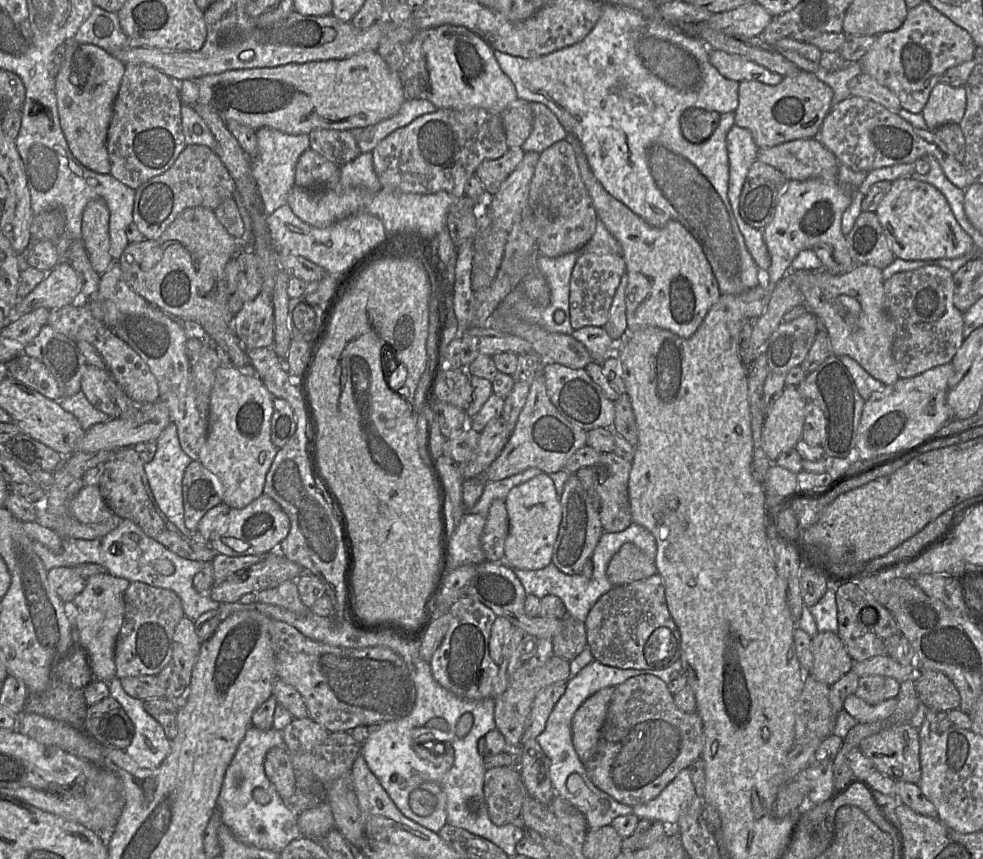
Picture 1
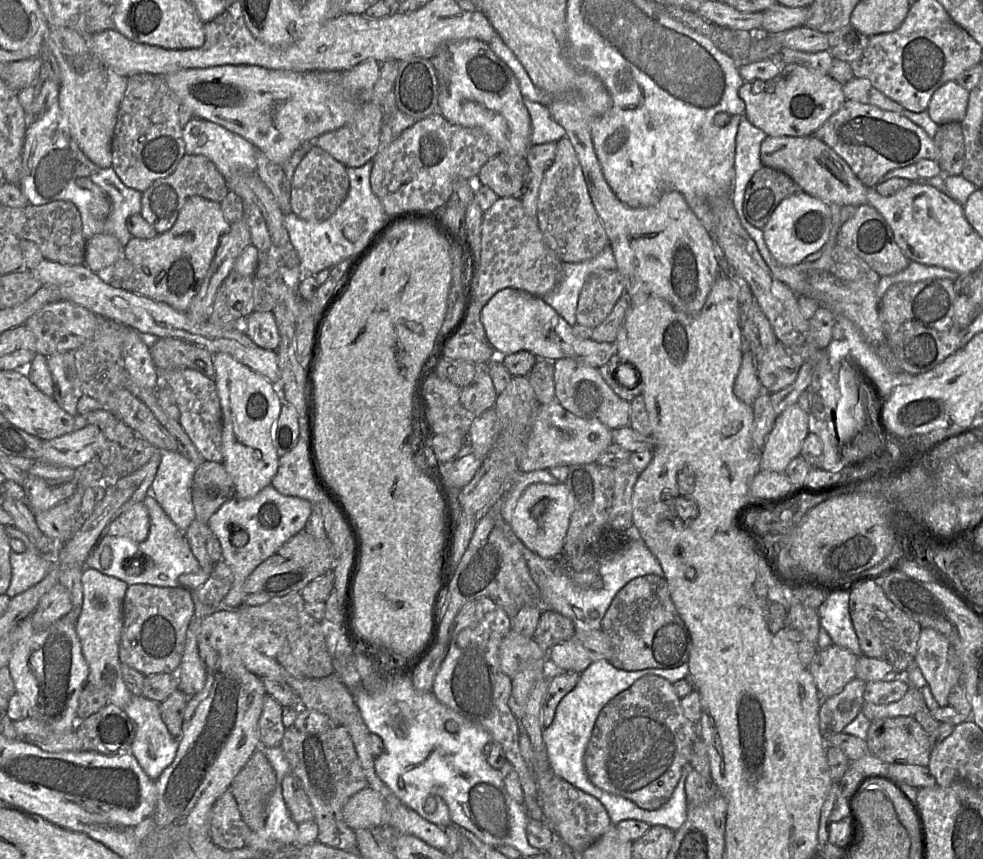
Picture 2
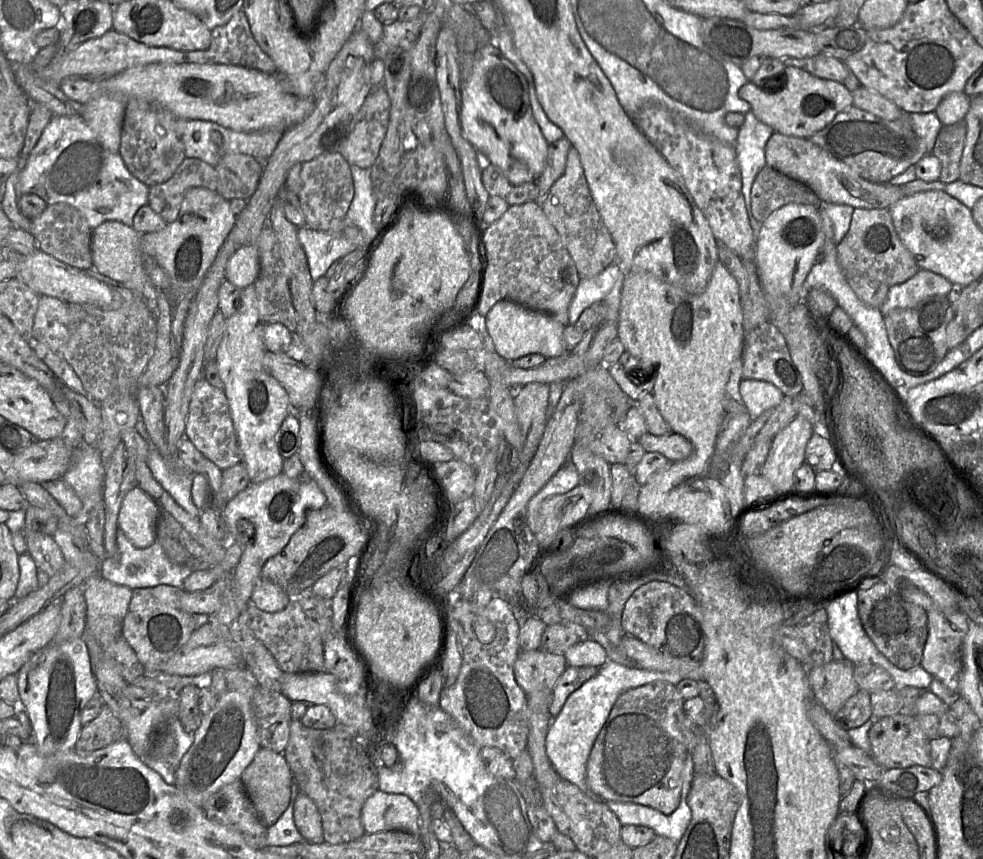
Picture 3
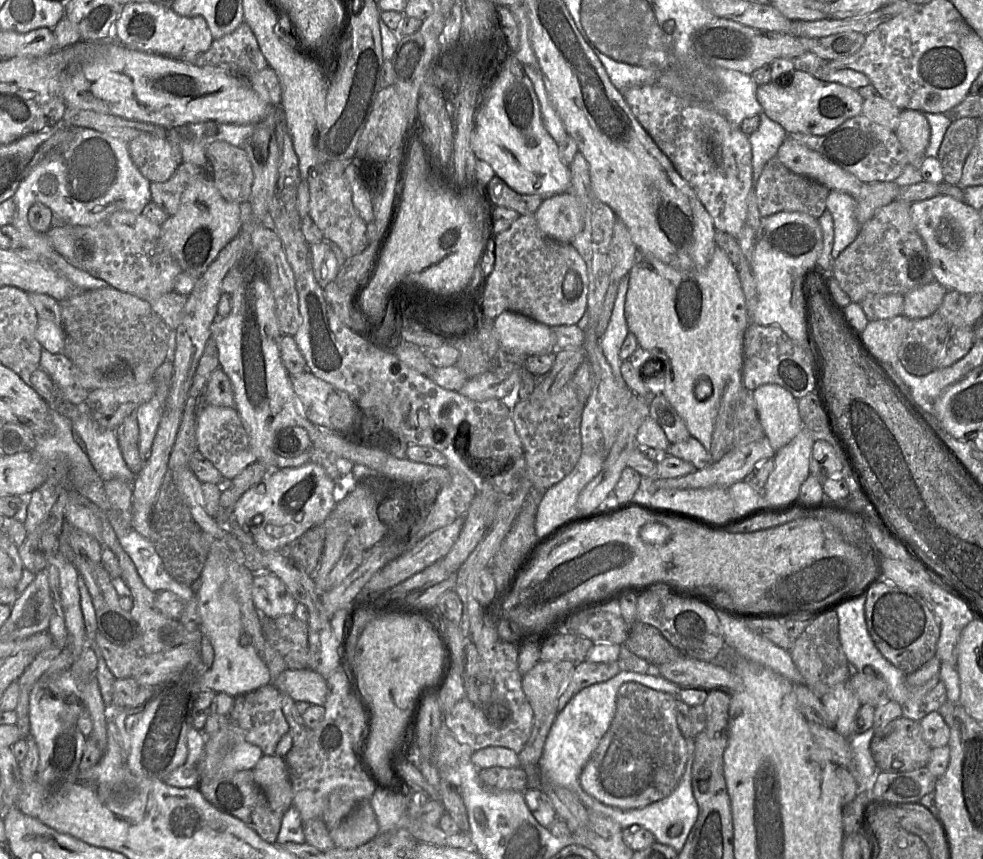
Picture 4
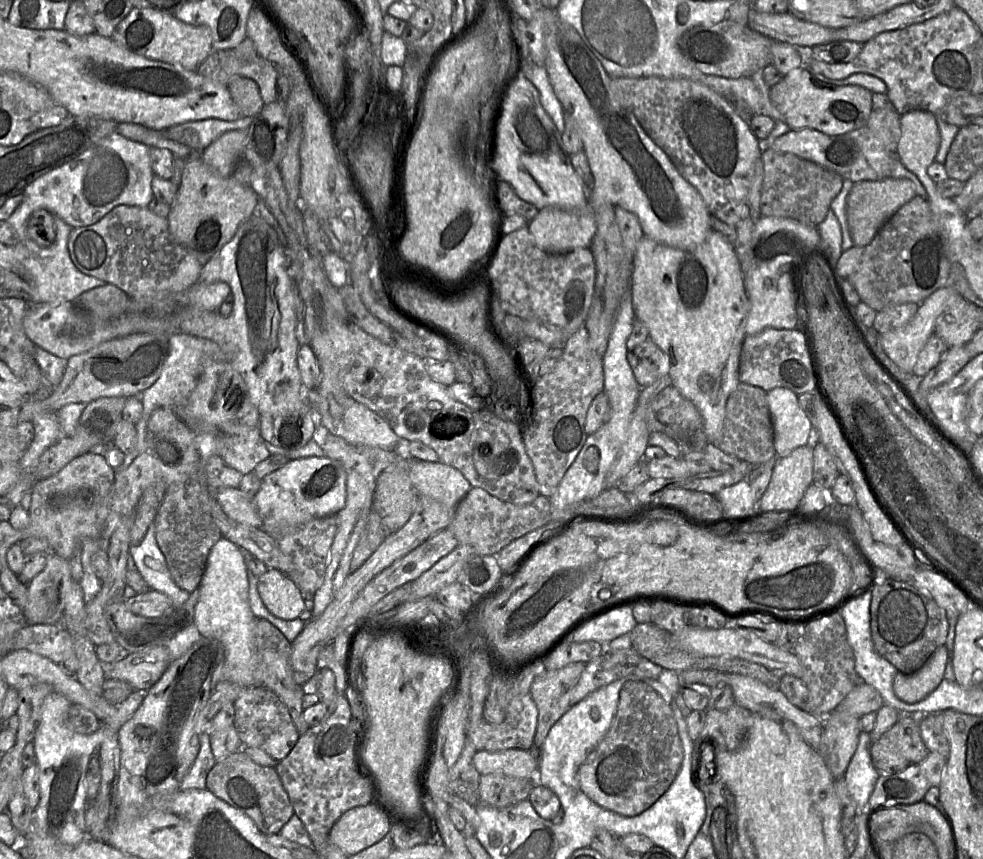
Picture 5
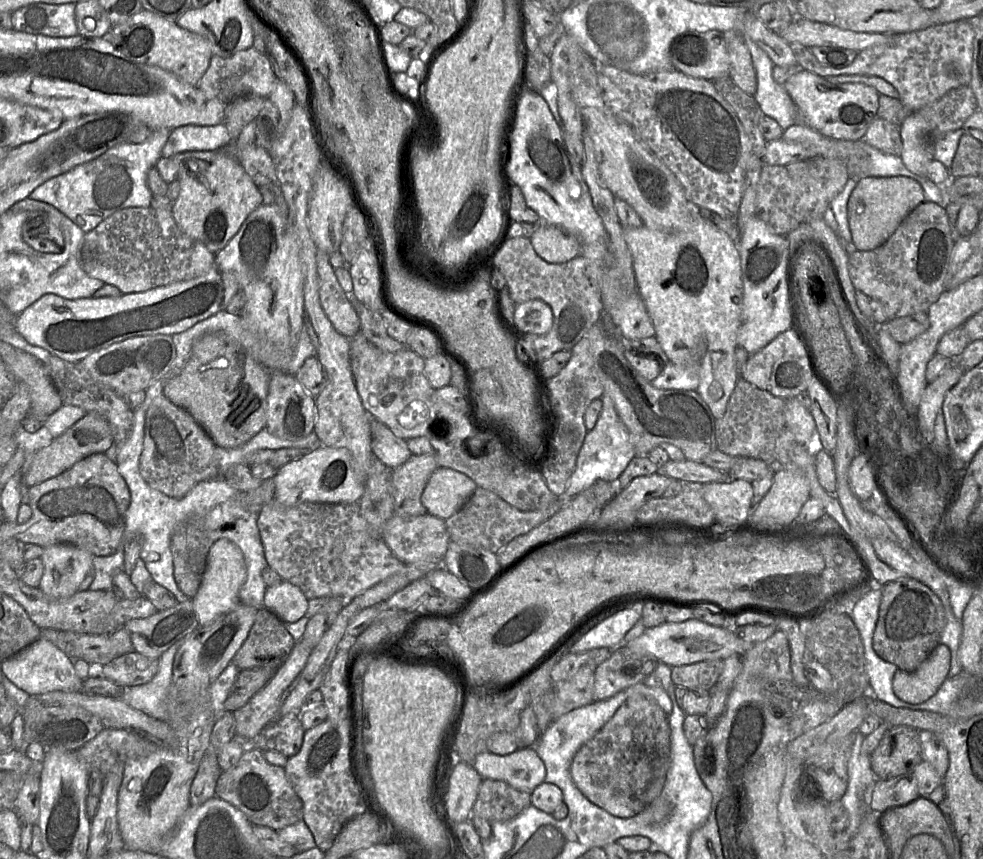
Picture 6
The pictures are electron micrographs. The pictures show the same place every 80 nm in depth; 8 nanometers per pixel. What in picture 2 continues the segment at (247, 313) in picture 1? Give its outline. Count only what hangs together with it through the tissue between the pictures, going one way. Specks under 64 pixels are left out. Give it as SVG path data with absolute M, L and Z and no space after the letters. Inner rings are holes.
M253 311L242 319L245 322L244 333L259 347L275 351L280 343L276 320L271 312Z

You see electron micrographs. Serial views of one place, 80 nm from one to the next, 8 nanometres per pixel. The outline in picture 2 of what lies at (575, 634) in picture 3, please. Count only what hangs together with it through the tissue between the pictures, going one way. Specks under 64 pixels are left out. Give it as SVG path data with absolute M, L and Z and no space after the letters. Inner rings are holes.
M547 610L541 612L533 638L541 647L551 648L574 636L575 626L569 618L559 612Z

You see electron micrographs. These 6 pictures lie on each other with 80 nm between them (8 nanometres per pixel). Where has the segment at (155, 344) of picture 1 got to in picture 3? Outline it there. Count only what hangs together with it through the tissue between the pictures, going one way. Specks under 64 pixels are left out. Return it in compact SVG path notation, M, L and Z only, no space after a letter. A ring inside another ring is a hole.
M200 377L194 384L185 434L191 443L220 470L242 462L242 454L225 393L212 386L204 377Z

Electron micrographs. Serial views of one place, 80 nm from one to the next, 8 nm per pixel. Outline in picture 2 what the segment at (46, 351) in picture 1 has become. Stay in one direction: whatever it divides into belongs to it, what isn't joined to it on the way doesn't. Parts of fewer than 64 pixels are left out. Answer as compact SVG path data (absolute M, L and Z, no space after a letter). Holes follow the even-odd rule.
M67 351L67 352L63 352L63 353L54 353L54 354L48 354L48 355L43 355L43 354L39 353L39 352L37 352L37 354L44 356L44 358L45 358L45 360L46 360L46 363L47 363L47 366L48 366L48 368L49 368L51 374L52 374L52 377L53 377L53 379L54 379L54 383L55 383L55 387L56 387L56 393L55 393L54 396L53 396L54 399L59 403L59 405L60 405L68 414L70 414L71 416L74 417L74 419L75 419L75 430L81 429L82 427L84 427L85 425L87 425L87 423L86 423L85 417L79 416L79 415L77 414L77 403L78 403L78 400L79 400L79 398L81 397L81 395L82 395L83 393L82 393L82 391L80 390L80 379L79 379L79 377L78 377L77 370L76 370L76 368L75 368L75 366L74 366L74 354L73 354L73 351Z

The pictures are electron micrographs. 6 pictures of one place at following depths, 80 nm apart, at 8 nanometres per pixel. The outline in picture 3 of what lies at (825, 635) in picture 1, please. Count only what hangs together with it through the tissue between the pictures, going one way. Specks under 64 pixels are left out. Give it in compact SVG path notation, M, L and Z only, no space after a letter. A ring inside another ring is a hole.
M846 659L833 660L808 671L814 699L834 716L858 691L854 664Z

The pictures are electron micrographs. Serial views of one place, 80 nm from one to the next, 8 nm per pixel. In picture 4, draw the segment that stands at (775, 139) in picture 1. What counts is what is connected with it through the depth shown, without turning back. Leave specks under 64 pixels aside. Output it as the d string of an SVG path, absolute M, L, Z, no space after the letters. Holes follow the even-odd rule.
M794 69L789 74L782 74L777 82L759 85L756 91L756 98L762 107L762 113L780 124L788 134L804 133L811 135L826 134L847 119L862 114L864 101L864 98L858 93L857 89L837 83L821 81L809 73L797 69Z

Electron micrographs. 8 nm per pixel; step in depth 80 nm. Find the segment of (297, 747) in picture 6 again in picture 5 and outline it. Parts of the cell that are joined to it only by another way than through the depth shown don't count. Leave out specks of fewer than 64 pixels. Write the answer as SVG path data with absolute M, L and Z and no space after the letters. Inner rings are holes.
M263 685L244 688L234 701L234 712L233 726L243 746L259 748L277 762L289 755L300 738L287 707L271 689Z

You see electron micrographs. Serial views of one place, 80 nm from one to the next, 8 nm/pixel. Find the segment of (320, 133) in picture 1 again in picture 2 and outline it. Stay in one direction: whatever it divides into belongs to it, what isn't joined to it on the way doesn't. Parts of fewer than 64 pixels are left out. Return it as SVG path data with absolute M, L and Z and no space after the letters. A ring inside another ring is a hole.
M365 103L354 117L343 127L317 137L313 145L325 150L346 167L361 167L371 161L379 152L380 131L383 124L383 110L379 103Z

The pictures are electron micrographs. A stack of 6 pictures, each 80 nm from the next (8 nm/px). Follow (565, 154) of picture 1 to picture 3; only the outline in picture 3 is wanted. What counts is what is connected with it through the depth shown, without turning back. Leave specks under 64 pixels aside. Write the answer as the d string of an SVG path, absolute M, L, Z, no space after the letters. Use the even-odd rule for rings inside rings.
M572 147L569 150L565 170L551 186L542 204L542 210L557 230L581 279L594 277L613 263L615 260L614 241L592 198L579 153L575 148Z

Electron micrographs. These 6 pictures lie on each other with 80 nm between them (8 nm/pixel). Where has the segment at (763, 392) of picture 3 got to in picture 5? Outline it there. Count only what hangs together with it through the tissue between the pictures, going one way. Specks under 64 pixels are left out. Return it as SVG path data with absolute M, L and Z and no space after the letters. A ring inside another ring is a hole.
M774 388L766 395L774 430L777 457L785 457L808 443L813 425L798 402L798 396L787 388Z

